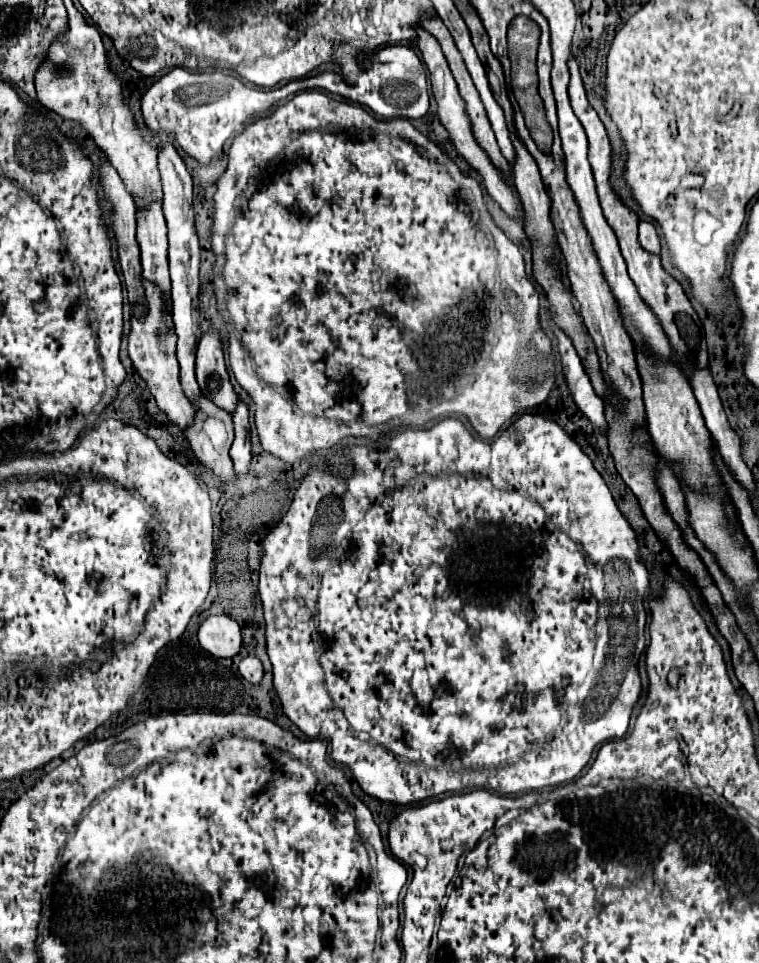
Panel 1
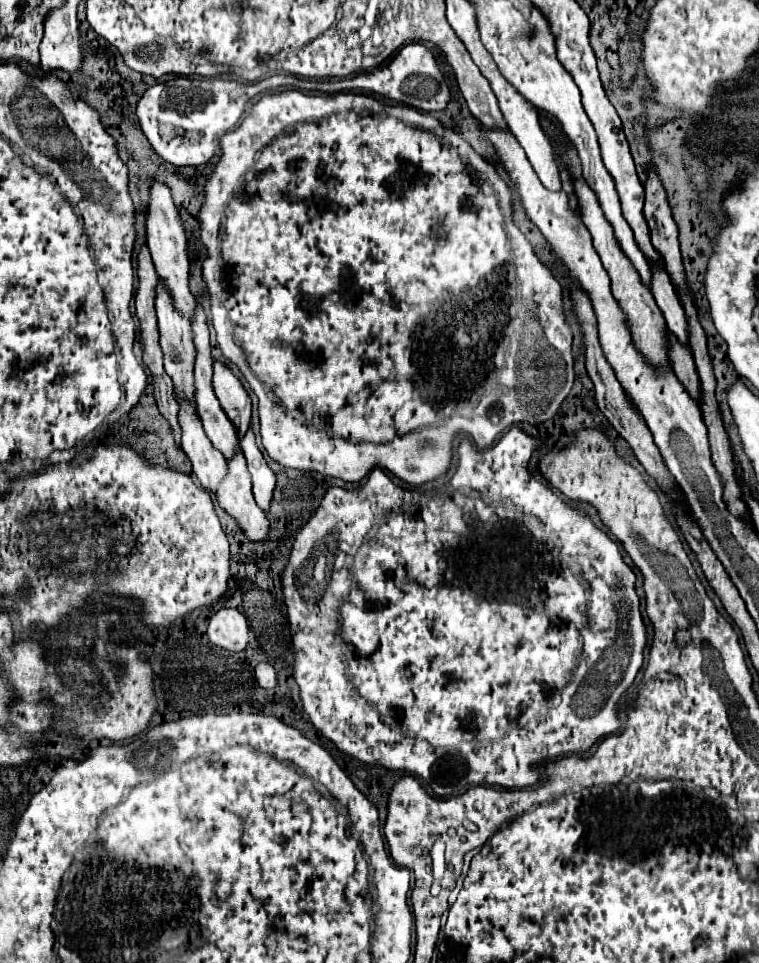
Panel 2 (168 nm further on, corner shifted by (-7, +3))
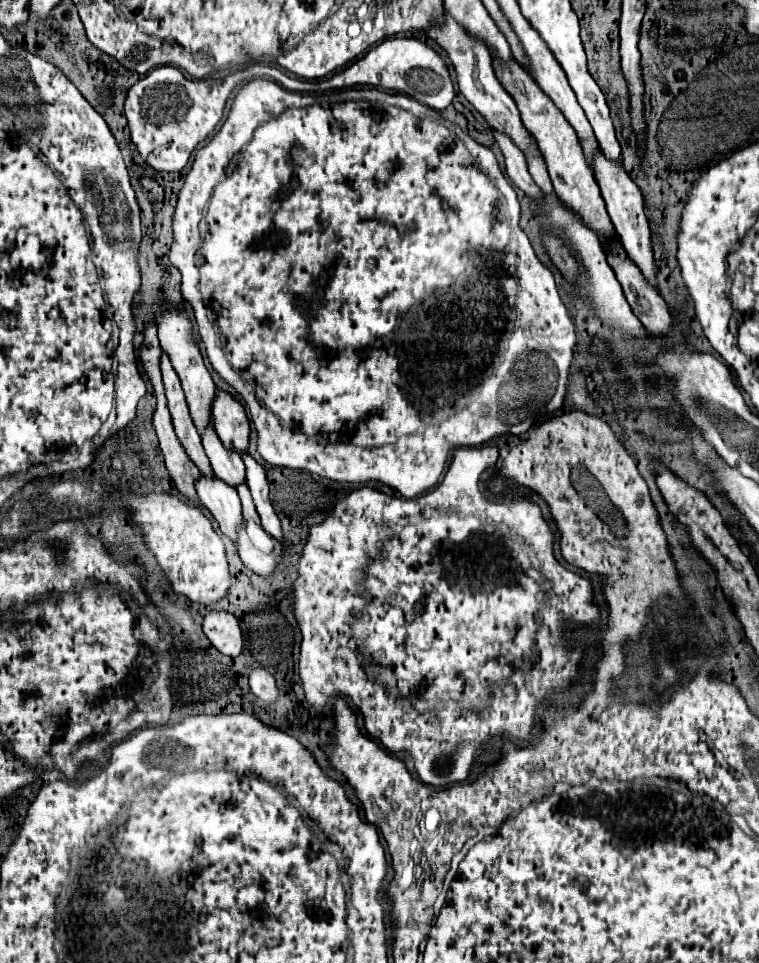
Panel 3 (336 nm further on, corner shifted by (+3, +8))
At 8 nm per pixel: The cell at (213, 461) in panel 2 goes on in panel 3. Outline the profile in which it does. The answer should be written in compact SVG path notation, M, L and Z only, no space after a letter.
M199 472L195 480L195 488L203 506L219 522L221 532L237 542L237 528L241 522L241 502L237 490L229 484L223 484L223 480L219 480L215 474L203 476L203 472Z

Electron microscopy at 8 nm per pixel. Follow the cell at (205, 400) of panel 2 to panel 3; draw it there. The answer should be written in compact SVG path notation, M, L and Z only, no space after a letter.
M213 426L207 428L207 432L203 432L201 440L203 440L205 454L211 462L211 468L221 480L225 480L229 486L237 486L239 482L245 480L245 466L243 466L241 454L231 452L229 448L223 448L223 442L219 440Z

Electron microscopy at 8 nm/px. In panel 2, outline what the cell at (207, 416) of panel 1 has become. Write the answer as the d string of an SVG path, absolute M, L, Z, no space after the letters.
M239 449L237 457L229 461L229 473L225 481L217 489L217 501L221 509L225 509L235 519L249 541L261 543L269 539L269 519L265 511L257 509L257 503L253 501L249 469Z

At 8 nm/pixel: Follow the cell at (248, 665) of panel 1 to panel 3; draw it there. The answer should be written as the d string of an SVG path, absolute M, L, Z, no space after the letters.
M255 668L249 674L249 686L251 686L251 692L263 702L273 702L277 698L275 678L265 668Z

